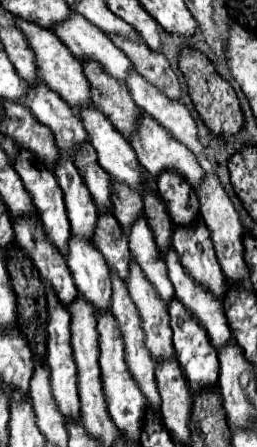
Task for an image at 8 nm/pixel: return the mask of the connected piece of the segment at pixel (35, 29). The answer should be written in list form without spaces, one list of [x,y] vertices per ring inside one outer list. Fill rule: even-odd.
[[[18,19],[18,27],[22,27],[24,35],[26,35],[26,41],[30,43],[30,49],[34,51],[36,55],[36,63],[38,63],[38,77],[42,77],[42,81],[46,85],[52,87],[52,91],[56,91],[66,103],[70,103],[72,107],[80,107],[80,105],[92,105],[90,101],[90,85],[88,85],[88,79],[82,71],[82,63],[66,49],[66,45],[52,33],[52,31],[46,31],[42,27],[38,27],[36,23],[28,23],[26,19]]]

